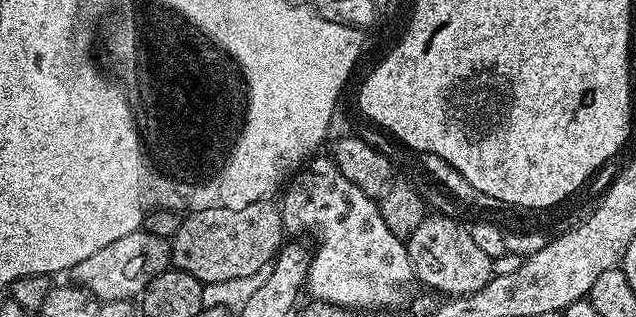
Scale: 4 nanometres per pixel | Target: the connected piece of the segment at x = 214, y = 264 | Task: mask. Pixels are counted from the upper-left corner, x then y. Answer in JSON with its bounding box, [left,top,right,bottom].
[169,200,285,283]

